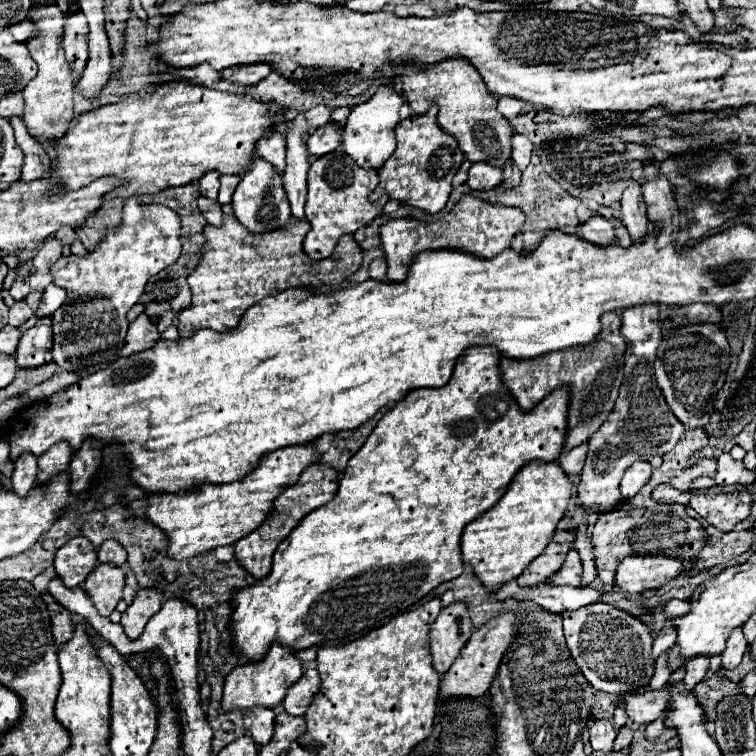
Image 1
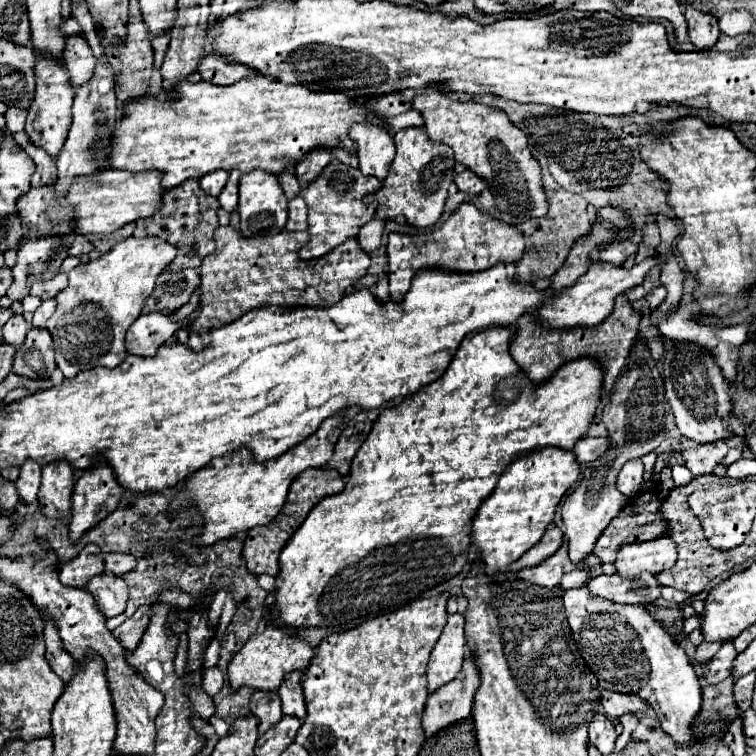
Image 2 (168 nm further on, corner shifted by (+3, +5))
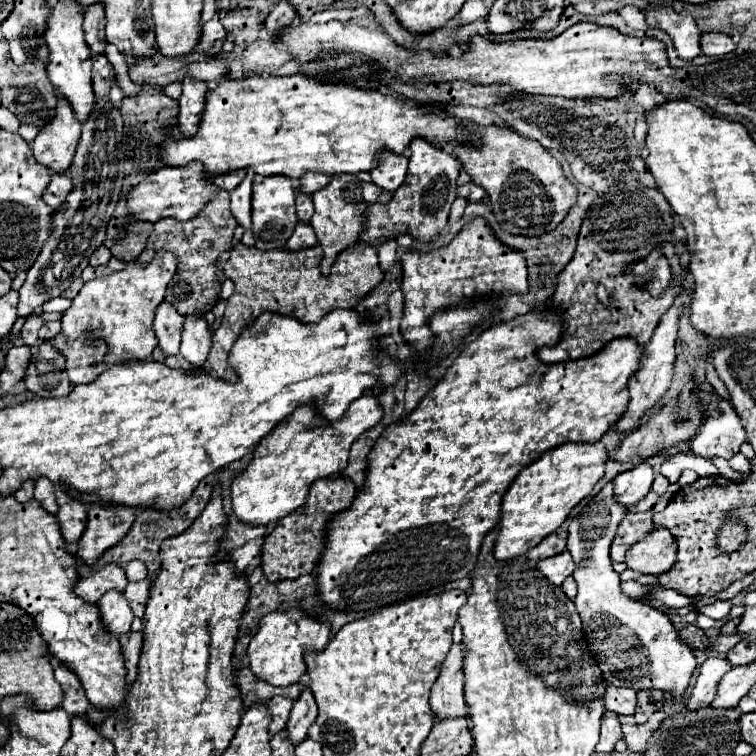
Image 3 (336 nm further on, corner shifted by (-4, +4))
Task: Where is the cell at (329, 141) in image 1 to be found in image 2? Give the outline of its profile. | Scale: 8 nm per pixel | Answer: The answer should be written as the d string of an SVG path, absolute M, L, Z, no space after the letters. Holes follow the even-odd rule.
M312 151L308 153L298 165L296 165L296 177L300 179L300 183L312 183L316 179L316 175L320 175L320 169L324 169L330 161L330 153L328 151Z

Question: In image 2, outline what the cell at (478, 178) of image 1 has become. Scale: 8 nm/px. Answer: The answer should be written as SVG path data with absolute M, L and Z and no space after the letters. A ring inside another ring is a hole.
M462 171L456 179L454 179L454 183L456 183L456 187L458 187L458 191L464 191L464 193L470 193L470 195L480 195L480 191L484 189L484 181L478 177L478 175L474 175L472 171Z

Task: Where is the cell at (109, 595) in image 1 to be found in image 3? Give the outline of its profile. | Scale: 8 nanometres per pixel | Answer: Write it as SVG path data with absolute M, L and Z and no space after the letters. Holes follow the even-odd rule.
M119 590L105 592L103 598L99 600L99 610L101 610L101 616L103 616L105 626L115 636L131 630L133 612L131 612L131 608L129 608L123 592L119 592Z

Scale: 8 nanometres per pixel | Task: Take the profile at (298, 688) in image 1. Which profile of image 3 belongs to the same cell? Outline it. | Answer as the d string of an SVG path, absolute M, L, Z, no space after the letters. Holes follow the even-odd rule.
M303 688L299 698L293 704L293 710L287 722L289 740L293 740L293 744L299 744L301 740L305 740L307 730L315 722L315 718L317 718L317 704L313 700L313 694L309 688Z

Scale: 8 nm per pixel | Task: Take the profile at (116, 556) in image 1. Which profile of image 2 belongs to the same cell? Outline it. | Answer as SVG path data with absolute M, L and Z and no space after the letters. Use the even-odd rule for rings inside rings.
M108 553L104 555L104 563L106 563L106 571L122 577L136 567L136 557L126 553Z

